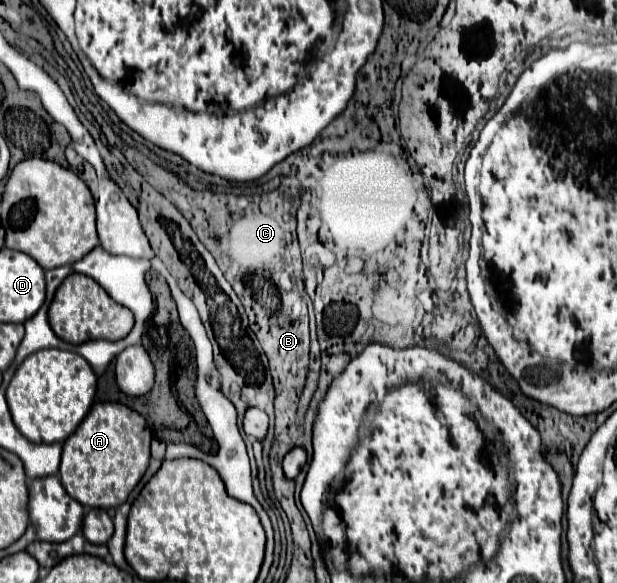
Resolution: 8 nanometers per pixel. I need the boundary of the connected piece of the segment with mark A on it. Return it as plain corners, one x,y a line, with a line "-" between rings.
97,403
63,443
59,477
65,491
85,507
111,509
127,501
149,467
153,433
145,419
121,403

